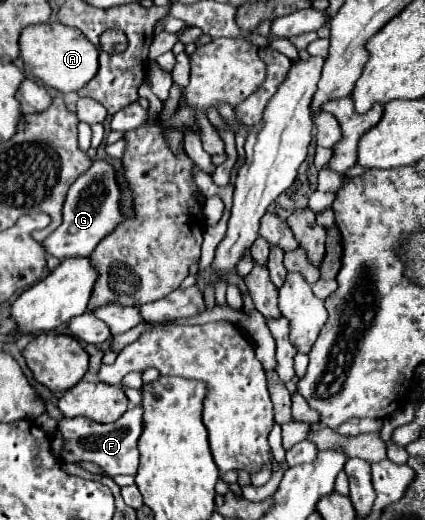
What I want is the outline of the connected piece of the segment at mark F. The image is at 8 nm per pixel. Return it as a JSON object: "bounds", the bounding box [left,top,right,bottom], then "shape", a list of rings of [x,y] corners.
{"bounds":[58,406,144,478],"shape":[[[130,406],[116,422],[100,424],[94,420],[88,420],[86,416],[74,416],[74,418],[62,418],[58,422],[58,430],[64,436],[64,448],[60,454],[62,462],[94,462],[102,468],[102,472],[110,478],[118,474],[134,474],[138,468],[138,438],[144,430],[144,408]]]}

